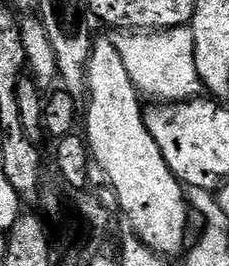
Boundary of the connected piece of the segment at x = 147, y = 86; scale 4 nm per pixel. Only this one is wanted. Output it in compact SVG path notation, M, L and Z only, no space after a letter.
M178 27L157 32L118 32L113 35L112 41L139 95L147 99L150 97L158 104L169 104L189 102L203 93L204 87L196 72L194 41L190 29Z

